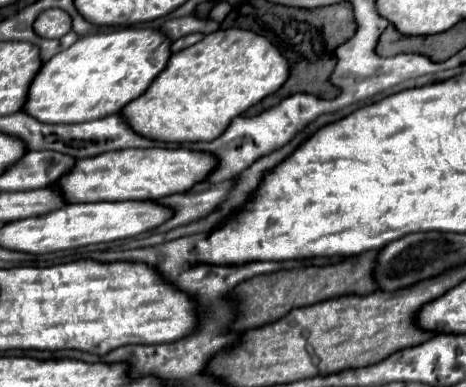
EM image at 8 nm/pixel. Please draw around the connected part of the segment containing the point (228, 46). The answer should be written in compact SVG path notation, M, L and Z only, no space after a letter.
M183 16L167 20L159 32L169 40L177 40L193 32L209 36L195 46L173 54L165 70L151 82L149 90L121 110L121 114L125 114L125 122L129 122L129 126L133 126L133 130L137 130L143 138L175 144L209 142L225 132L229 122L239 116L235 112L249 110L261 98L279 90L289 78L289 62L265 36L251 30L219 30L219 24L213 20Z

